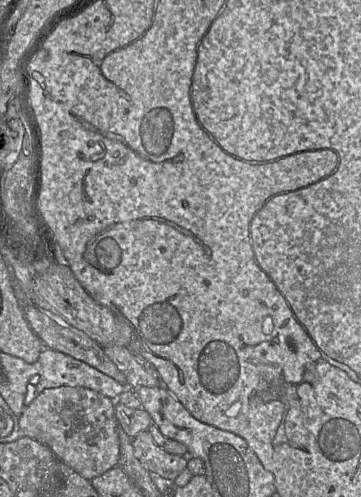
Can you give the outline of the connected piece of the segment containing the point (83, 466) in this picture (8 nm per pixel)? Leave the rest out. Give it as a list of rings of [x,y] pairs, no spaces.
[[[84,387],[43,390],[19,417],[22,437],[49,447],[59,461],[91,481],[118,465],[120,442],[115,401]]]

